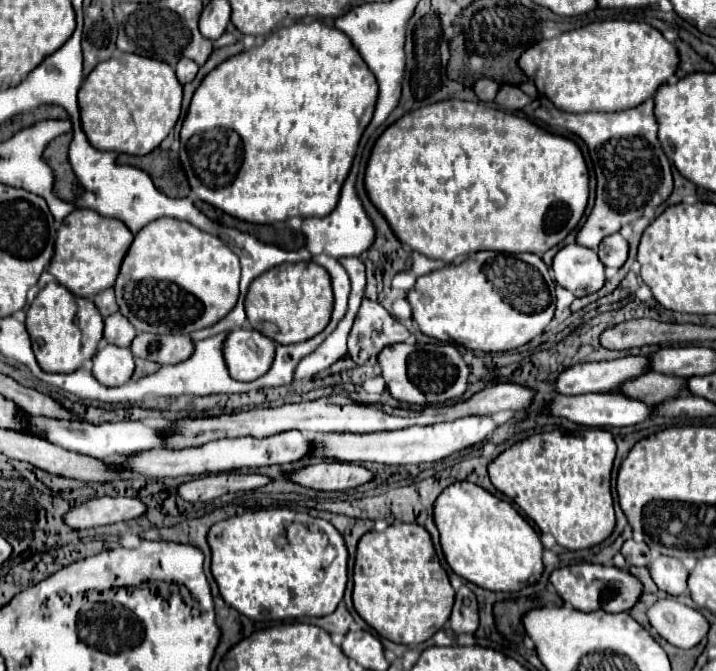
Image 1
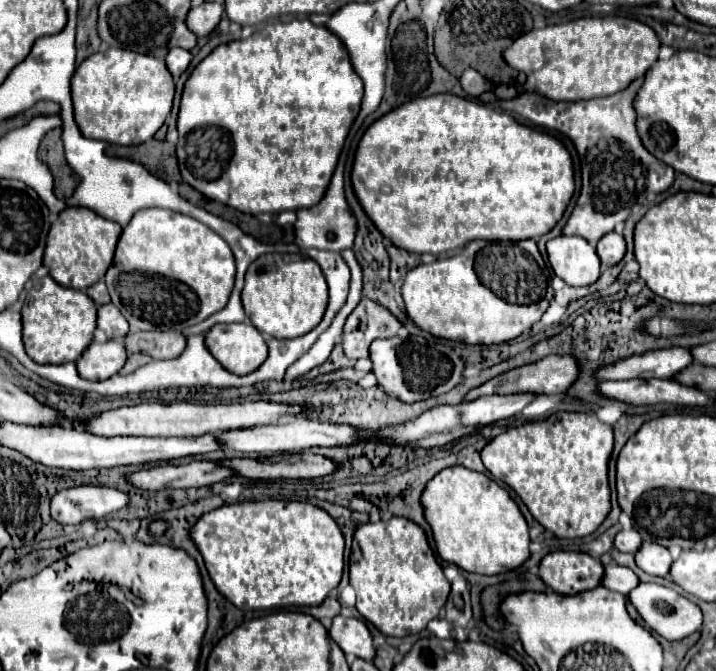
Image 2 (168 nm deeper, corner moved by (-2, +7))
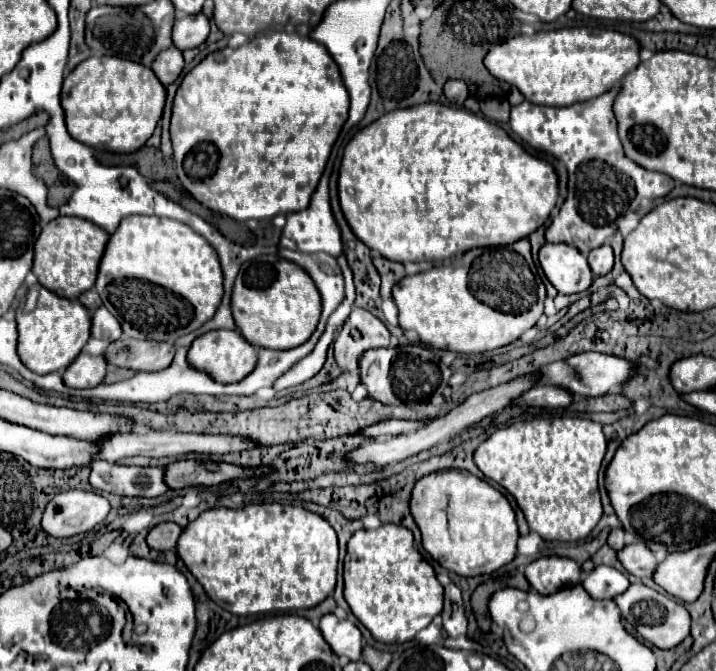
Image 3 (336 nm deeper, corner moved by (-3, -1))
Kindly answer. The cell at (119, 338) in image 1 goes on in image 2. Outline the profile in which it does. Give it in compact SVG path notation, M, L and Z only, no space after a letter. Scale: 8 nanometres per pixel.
M107 303L107 305L99 307L97 327L103 329L109 339L115 339L115 337L123 339L129 333L127 319L123 319L123 315L119 313L119 309L113 303Z

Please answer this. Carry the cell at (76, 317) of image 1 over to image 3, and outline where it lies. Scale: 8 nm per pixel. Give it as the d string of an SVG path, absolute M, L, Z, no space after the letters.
M38 285L38 299L36 307L28 313L22 309L16 311L18 323L18 347L20 347L20 361L38 375L44 373L62 373L80 353L90 337L90 313L82 303L76 299L58 297L56 293Z

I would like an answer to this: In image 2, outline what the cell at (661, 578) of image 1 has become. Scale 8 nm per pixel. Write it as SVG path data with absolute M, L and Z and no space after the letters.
M643 543L643 547L635 553L635 561L645 573L667 577L671 571L673 557L669 549L659 547L657 543Z

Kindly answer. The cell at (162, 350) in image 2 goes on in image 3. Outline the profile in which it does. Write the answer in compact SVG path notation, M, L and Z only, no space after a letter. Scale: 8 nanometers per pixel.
M122 335L112 341L102 357L108 365L126 367L134 371L160 371L166 369L174 359L174 345L158 341L140 341Z

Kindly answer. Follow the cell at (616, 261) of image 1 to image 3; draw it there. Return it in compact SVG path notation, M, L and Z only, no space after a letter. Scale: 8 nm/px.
M602 245L588 255L588 265L594 275L606 275L614 265L614 253L610 245Z

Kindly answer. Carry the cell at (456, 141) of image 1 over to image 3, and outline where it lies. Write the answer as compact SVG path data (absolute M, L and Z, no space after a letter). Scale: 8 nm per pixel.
M442 103L396 109L360 129L344 147L338 175L340 207L354 235L398 263L442 261L472 247L514 243L544 225L556 197L558 177L546 161L528 155L502 127L482 115Z

